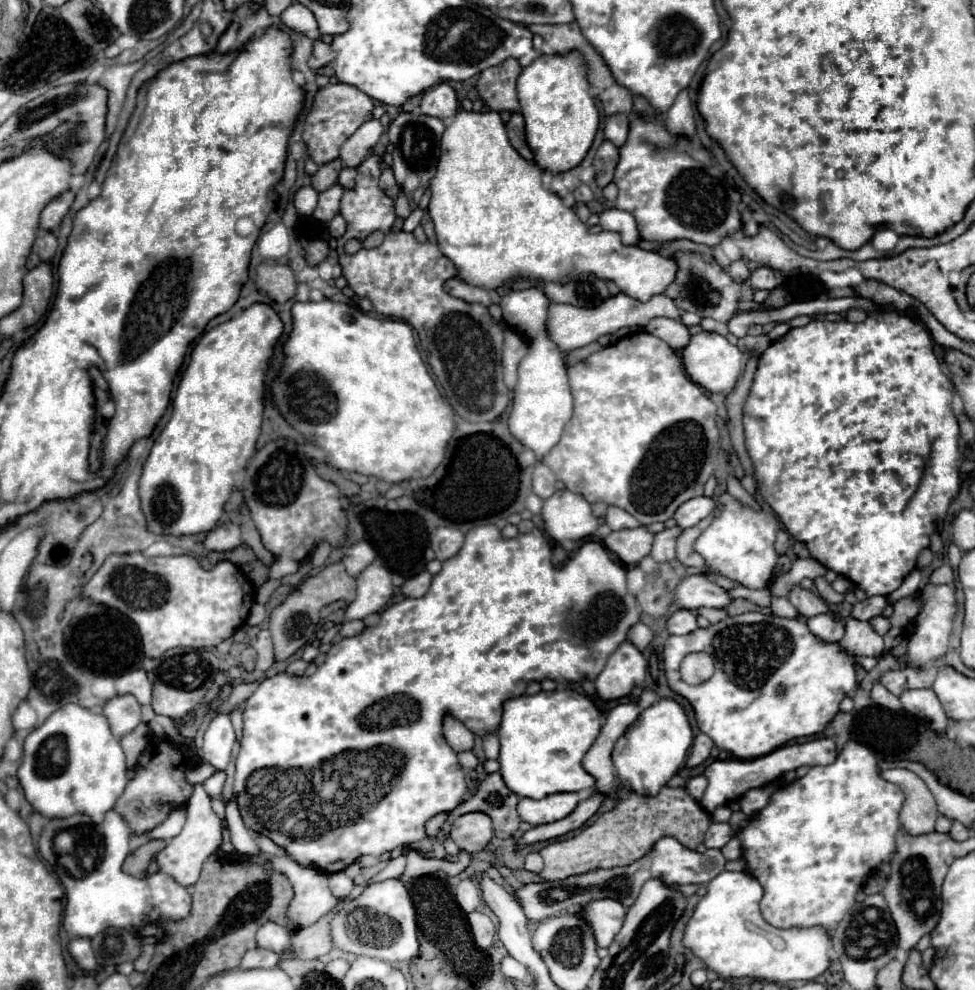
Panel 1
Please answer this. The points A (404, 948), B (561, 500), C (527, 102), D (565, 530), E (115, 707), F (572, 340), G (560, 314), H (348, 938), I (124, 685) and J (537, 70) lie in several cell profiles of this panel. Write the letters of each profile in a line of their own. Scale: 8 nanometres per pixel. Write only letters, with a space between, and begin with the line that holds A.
A H
B D
C J
E
F G
I

